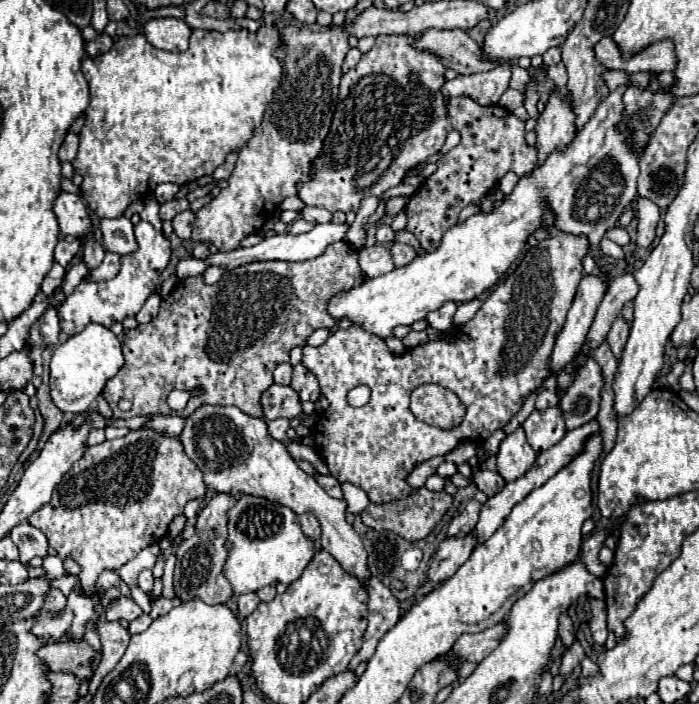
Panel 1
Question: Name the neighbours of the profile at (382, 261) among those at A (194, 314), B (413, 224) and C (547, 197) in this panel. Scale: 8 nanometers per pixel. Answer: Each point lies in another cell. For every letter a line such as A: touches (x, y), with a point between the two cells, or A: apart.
A: touches (359, 262)
B: apart
C: touches (383, 274)

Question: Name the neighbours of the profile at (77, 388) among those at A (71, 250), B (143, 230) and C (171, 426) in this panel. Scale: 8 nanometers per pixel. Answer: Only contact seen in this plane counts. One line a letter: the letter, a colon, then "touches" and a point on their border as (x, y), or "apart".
A: apart
B: touches (94, 322)
C: apart

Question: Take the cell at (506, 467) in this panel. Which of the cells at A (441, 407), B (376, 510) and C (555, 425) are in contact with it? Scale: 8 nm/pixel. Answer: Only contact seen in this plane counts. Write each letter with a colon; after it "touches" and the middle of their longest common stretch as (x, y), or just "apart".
A: apart
B: apart
C: touches (527, 440)

